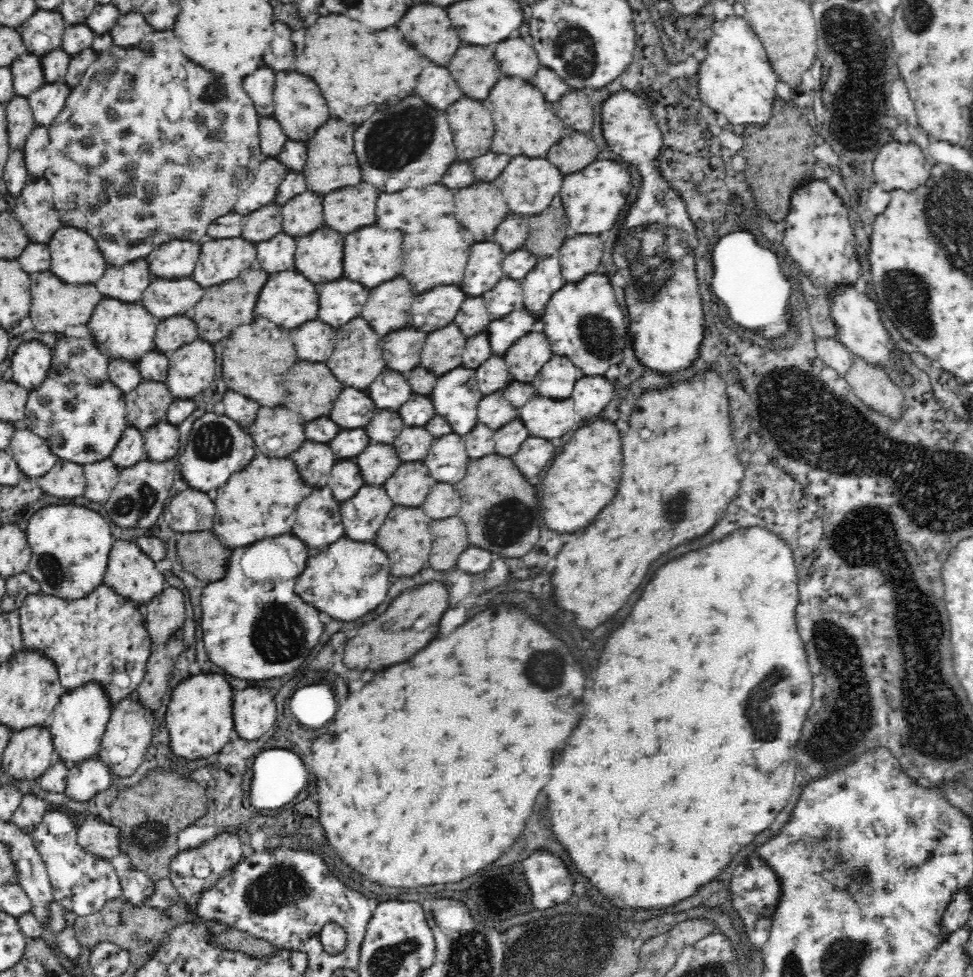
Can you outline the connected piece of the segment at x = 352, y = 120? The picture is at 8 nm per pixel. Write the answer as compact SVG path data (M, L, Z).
M342 14L320 16L316 24L312 24L306 30L304 42L296 44L296 72L310 76L320 86L322 96L326 98L332 114L344 120L346 124L362 124L376 112L376 108L382 106L386 108L388 102L396 102L406 96L412 96L416 88L416 80L426 66L430 66L430 60L422 58L422 54L418 54L418 50L414 50L406 42L406 38L398 28L370 30L368 36L368 30L366 26L362 26L362 22L350 20Z

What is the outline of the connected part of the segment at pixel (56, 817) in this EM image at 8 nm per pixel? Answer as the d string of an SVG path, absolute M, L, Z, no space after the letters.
M49 809L33 838L41 851L53 888L53 898L79 917L98 912L110 899L123 897L121 880L109 860L86 854L76 843L77 827L62 811Z

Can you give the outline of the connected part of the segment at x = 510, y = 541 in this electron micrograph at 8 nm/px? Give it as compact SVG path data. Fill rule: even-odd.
M492 454L486 458L474 459L467 466L468 474L456 484L460 492L461 502L458 516L462 519L466 527L467 540L472 548L482 548L494 554L495 557L518 558L528 553L540 538L540 526L542 526L542 516L540 516L540 506L538 500L534 498L534 490L528 490L530 484L524 480L520 470L512 464L510 458L504 458L500 454Z

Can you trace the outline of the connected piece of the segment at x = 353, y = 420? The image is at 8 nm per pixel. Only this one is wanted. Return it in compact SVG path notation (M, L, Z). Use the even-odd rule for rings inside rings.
M344 388L334 402L332 420L342 428L362 428L370 424L374 412L376 406L368 394L354 388Z

